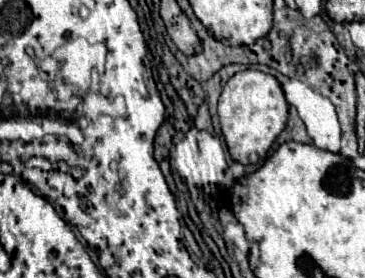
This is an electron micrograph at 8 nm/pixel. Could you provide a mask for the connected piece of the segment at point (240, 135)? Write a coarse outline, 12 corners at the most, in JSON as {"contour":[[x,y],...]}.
{"contour":[[235,73],[219,97],[231,159],[265,159],[289,105],[273,75]]}

